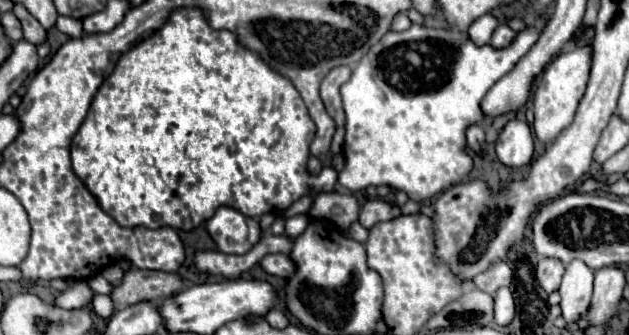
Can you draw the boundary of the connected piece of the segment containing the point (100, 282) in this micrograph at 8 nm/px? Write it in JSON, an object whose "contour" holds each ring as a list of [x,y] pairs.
{"contour":[[[102,275],[91,278],[88,284],[91,289],[98,294],[109,295],[113,290],[113,286]]]}

